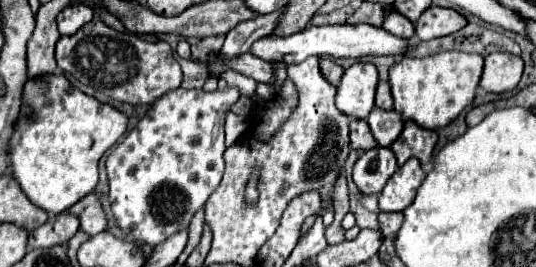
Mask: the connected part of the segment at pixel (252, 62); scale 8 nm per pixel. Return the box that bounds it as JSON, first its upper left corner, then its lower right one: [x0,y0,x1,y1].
[230,51,272,83]

